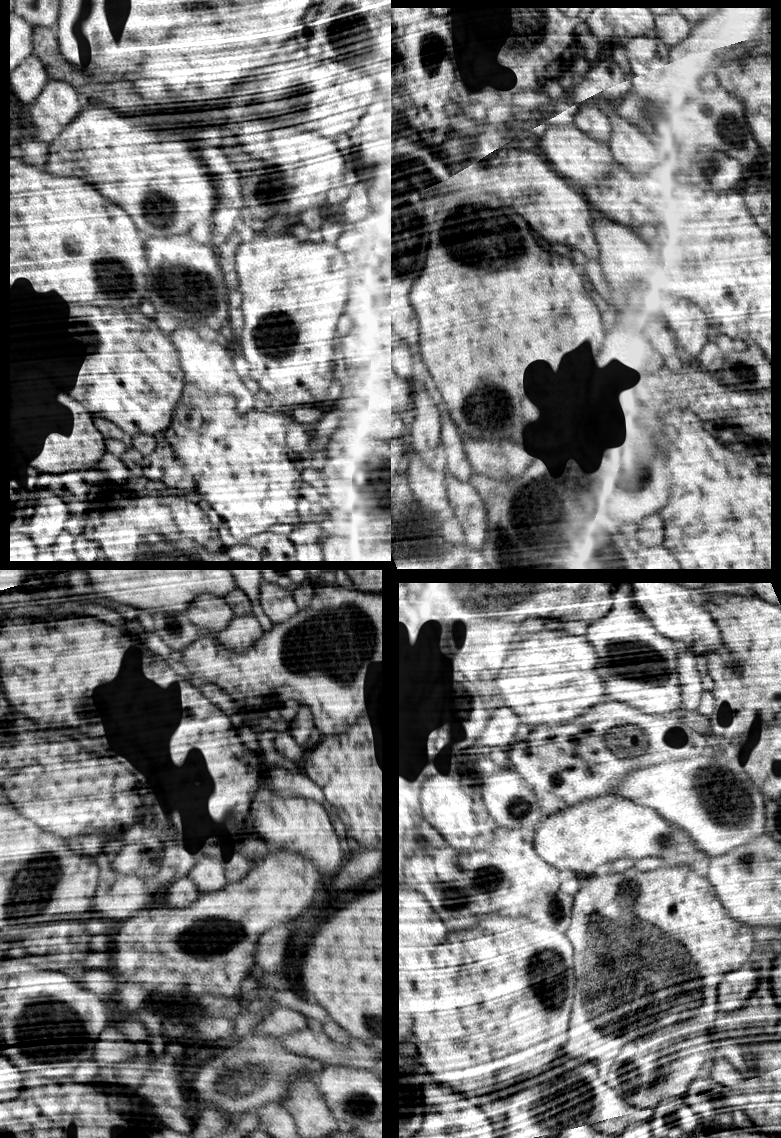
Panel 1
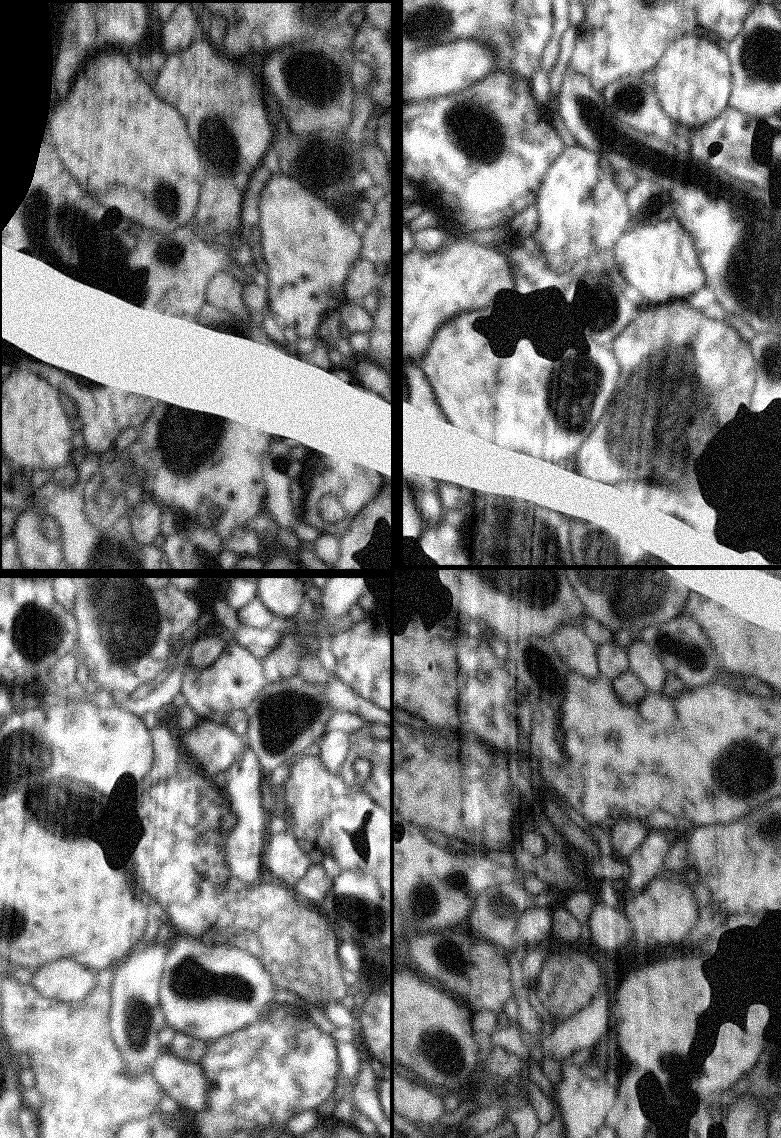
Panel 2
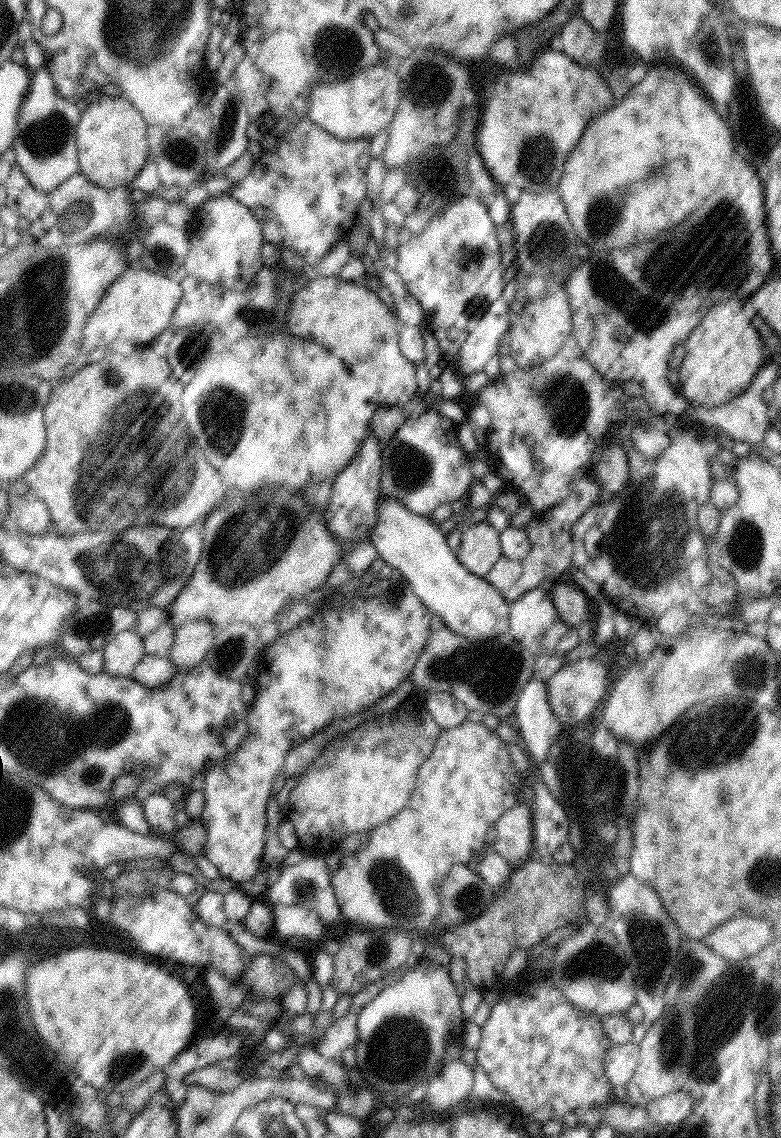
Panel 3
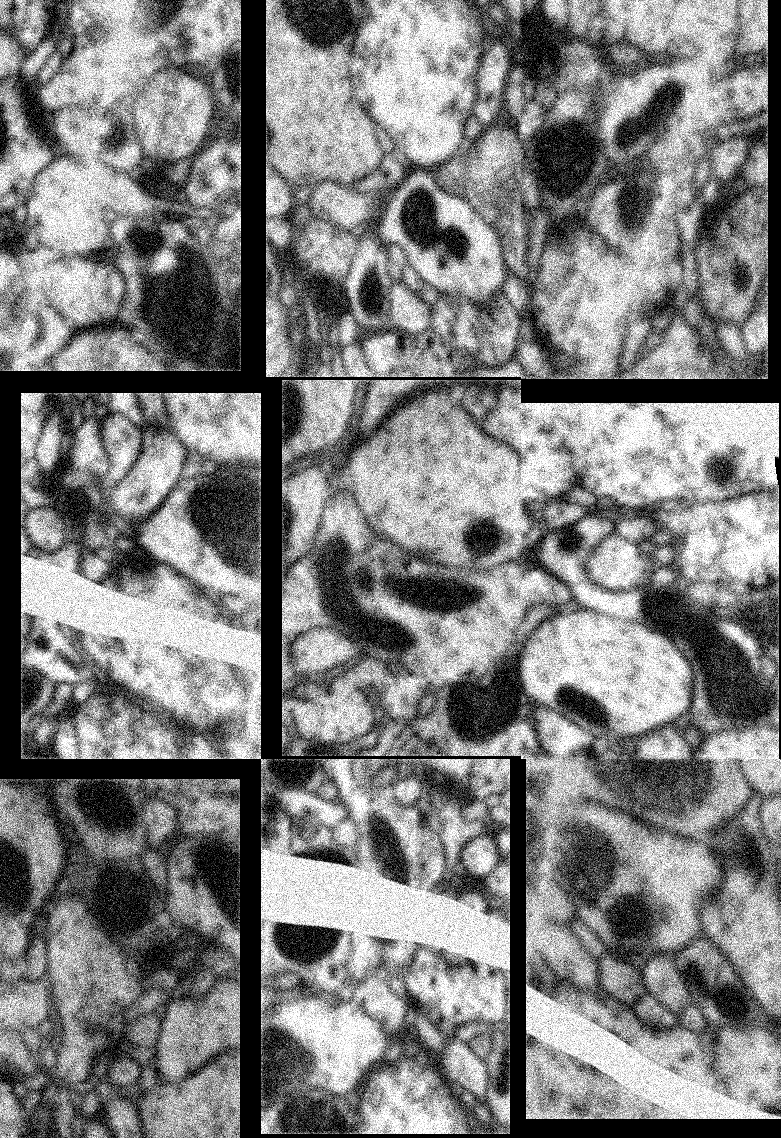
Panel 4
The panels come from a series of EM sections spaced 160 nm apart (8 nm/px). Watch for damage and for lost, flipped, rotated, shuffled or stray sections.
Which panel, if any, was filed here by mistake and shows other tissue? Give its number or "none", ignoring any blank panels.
none

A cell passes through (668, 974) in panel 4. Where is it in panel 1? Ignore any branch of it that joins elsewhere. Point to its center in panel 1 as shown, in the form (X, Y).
(277, 603)

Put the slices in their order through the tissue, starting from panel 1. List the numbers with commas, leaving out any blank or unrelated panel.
1, 3, 2, 4

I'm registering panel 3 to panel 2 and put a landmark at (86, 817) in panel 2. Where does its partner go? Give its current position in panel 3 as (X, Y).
(688, 747)

